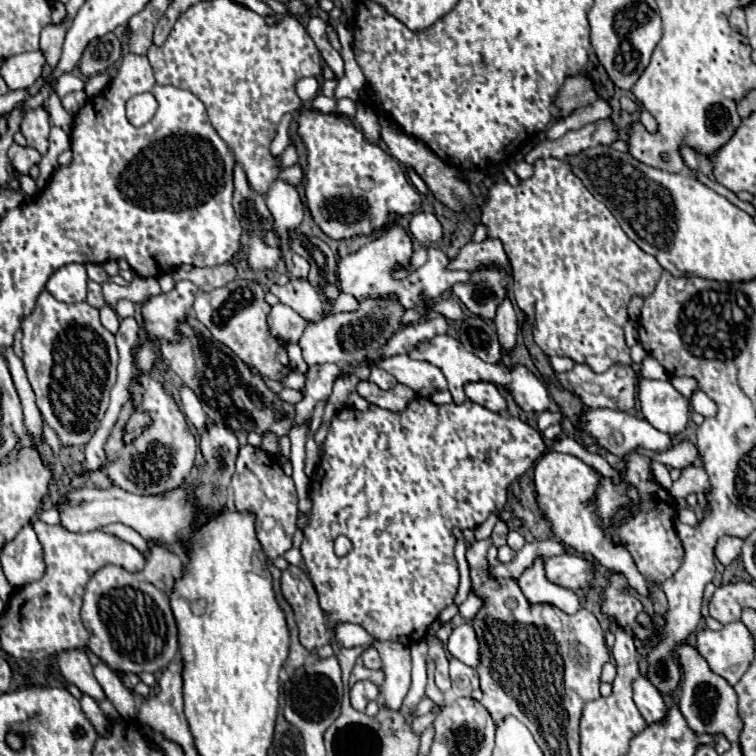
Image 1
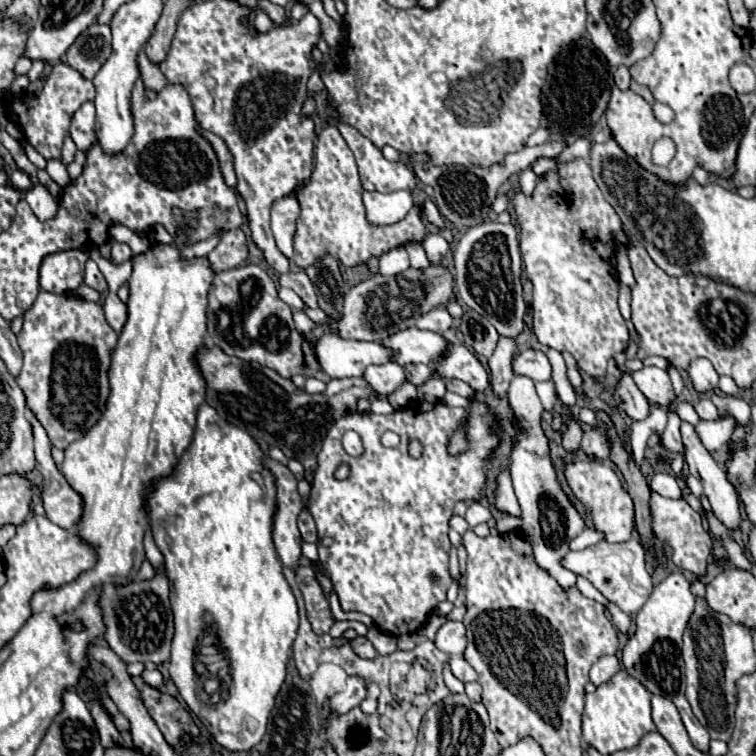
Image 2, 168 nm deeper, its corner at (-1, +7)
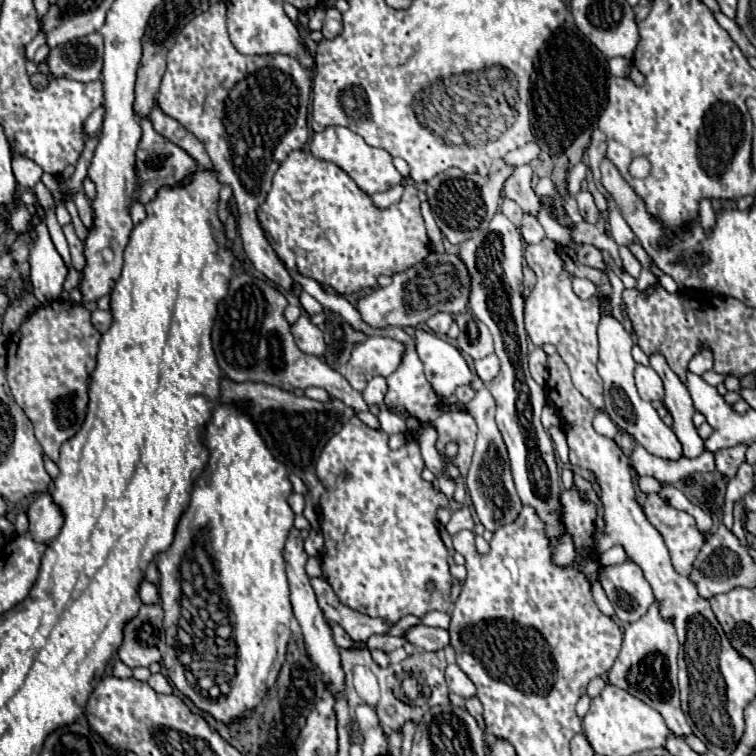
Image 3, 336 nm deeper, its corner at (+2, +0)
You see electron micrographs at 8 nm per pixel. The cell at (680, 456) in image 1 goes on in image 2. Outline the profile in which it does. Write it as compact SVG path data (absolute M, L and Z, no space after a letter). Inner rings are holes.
M733 417L715 419L715 421L699 421L695 425L695 433L697 433L697 437L701 439L701 443L705 445L707 451L717 451L731 437L735 423L737 421Z

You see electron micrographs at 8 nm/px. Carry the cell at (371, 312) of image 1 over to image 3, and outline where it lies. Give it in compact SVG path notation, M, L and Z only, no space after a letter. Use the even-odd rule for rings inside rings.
M432 252L424 262L412 266L410 270L396 274L394 282L386 288L376 288L368 296L360 298L356 308L360 310L364 322L374 328L384 326L400 326L400 328L416 328L420 322L426 322L436 312L458 314L468 306L468 268L460 256L454 254L438 254Z

